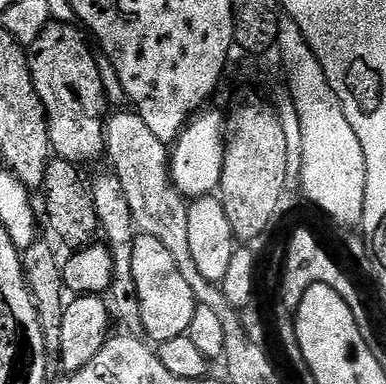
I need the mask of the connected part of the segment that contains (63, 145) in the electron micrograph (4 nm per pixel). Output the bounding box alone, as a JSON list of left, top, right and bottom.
[28,21,108,165]

